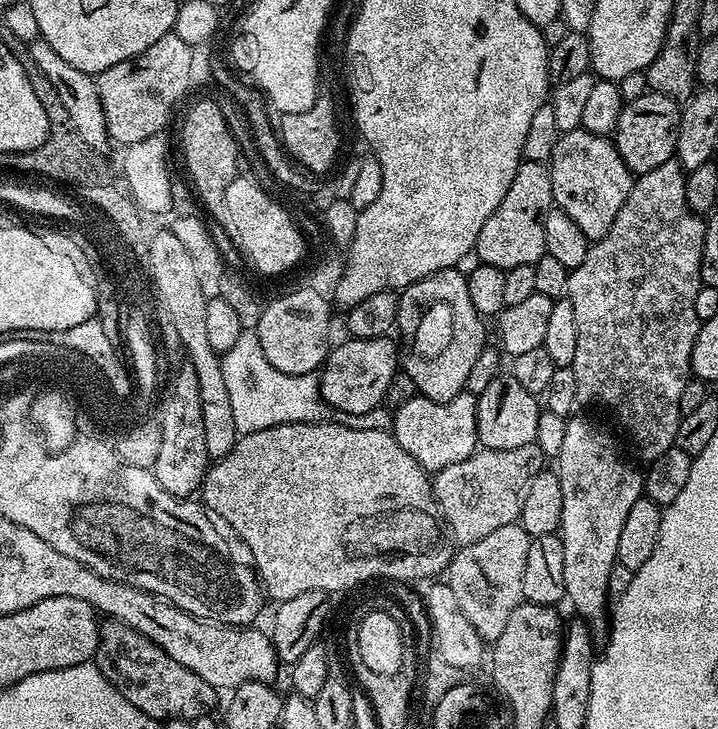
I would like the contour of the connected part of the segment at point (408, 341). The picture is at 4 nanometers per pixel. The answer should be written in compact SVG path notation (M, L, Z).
M459 267L447 268L427 276L425 280L414 282L399 293L400 309L396 318L401 336L399 339L402 341L402 371L412 377L419 395L434 402L450 402L450 398L467 389L468 380L472 377L470 370L486 347L485 321L478 314L478 310L474 310L474 302L470 302L467 275L460 271Z

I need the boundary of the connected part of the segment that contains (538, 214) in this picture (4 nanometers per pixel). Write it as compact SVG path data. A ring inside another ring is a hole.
M524 160L514 174L514 182L510 182L510 190L506 190L506 198L498 202L498 210L486 218L482 231L478 233L478 242L474 249L474 256L479 263L489 264L495 268L505 270L514 266L530 266L536 264L538 258L546 254L546 230L544 216L554 207L552 199L552 170L547 163L539 164L533 160Z

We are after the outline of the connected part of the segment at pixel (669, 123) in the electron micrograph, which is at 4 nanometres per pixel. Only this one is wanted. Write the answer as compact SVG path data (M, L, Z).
M649 90L642 98L625 104L618 118L614 143L622 162L634 174L649 172L662 166L676 154L676 131L680 125L681 105L661 92Z

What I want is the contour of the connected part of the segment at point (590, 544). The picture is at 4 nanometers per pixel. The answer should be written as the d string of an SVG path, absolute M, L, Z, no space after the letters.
M573 414L567 417L568 425L566 426L566 438L562 442L562 450L558 457L558 471L560 481L562 482L562 522L560 523L559 537L562 542L562 559L564 560L565 577L564 594L567 603L572 603L572 608L577 617L583 620L592 631L593 637L600 638L607 633L610 627L610 597L608 595L608 583L610 582L610 574L612 567L616 565L616 555L618 554L618 534L622 534L622 525L626 522L627 516L630 515L630 506L634 506L634 502L638 502L644 496L644 472L636 469L634 465L627 464L620 457L620 448L612 441L612 436L608 432L603 432L594 421L588 416L579 416Z

